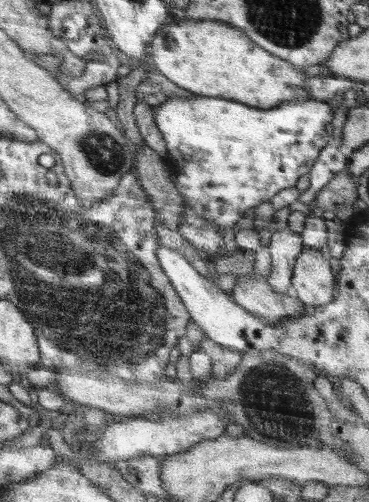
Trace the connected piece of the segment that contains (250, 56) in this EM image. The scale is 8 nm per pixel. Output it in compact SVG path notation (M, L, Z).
M186 19L162 25L152 39L151 57L152 64L164 77L195 95L222 97L260 109L270 109L286 102L310 98L306 89L300 87L306 79L302 75L303 69L300 71L293 63L262 49L244 30L218 20Z

